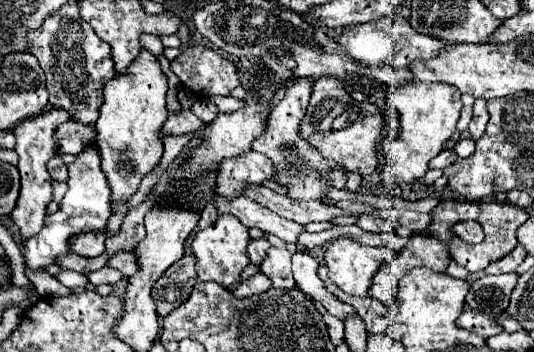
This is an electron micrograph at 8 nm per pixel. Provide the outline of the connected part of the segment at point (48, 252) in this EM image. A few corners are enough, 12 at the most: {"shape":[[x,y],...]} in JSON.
{"shape":[[90,143],[68,165],[68,193],[24,247],[44,271],[78,233],[104,231],[110,185]]}

